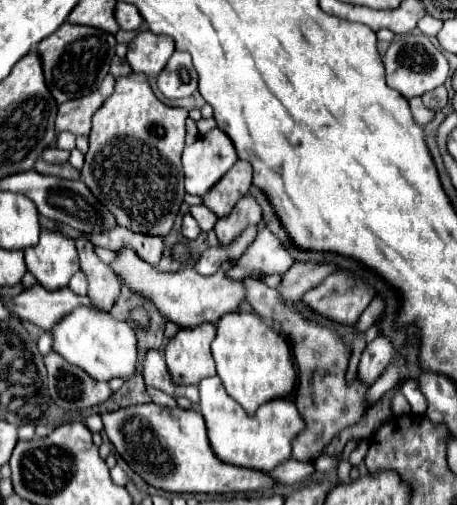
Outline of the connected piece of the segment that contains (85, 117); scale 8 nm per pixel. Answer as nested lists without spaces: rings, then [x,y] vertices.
[[[107,75],[95,93],[91,93],[83,99],[73,99],[69,103],[63,103],[57,113],[55,133],[69,131],[73,135],[89,135],[91,117],[105,103],[105,99],[113,93],[113,87],[115,87],[115,79],[111,75]]]

